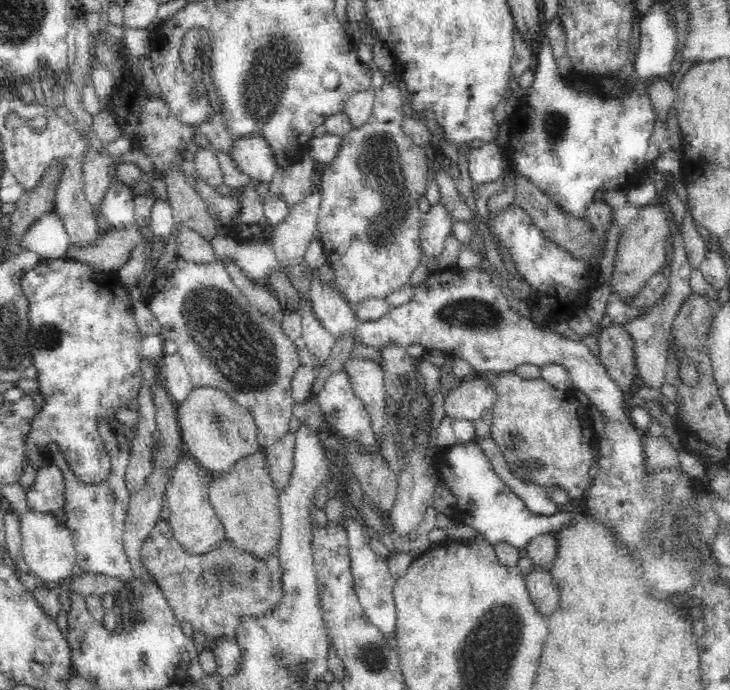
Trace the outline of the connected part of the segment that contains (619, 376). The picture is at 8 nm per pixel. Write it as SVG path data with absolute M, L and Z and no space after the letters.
M611 324L603 325L597 339L600 344L600 363L606 367L606 371L622 392L629 392L630 387L637 384L634 357L636 345L633 336L626 332L624 326Z

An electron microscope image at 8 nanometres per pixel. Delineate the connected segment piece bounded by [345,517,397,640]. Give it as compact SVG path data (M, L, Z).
M353 517L346 522L347 541L349 544L350 565L352 565L352 576L354 590L358 595L358 600L364 609L364 614L367 620L374 627L380 629L382 636L388 640L396 635L397 610L393 599L393 588L395 578L390 575L389 564L384 558L378 557L369 547L369 542L366 540L364 530L360 521Z

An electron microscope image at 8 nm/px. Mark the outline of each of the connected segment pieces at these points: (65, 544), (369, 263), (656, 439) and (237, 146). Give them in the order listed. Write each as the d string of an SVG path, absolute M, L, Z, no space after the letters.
M28 510L20 515L22 550L29 572L45 583L65 582L72 576L76 553L72 533L69 528L58 522L55 515Z
M383 85L378 89L372 112L366 124L354 128L341 137L341 147L336 158L322 167L322 200L318 210L317 229L322 248L326 251L327 263L336 278L334 286L352 306L369 299L386 299L392 292L409 284L412 272L422 260L420 245L420 220L418 200L428 188L428 156L423 147L412 142L402 130L404 100L396 86Z
M647 434L641 445L645 454L645 472L650 474L652 470L666 470L666 468L677 468L680 470L680 449L686 450L685 446L676 449L668 438L662 436L651 436Z
M250 135L234 141L229 152L236 167L254 183L270 182L276 172L276 159L266 139Z

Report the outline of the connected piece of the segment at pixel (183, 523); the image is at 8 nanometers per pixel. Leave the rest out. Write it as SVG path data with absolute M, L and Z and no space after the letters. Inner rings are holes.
M180 456L177 459L167 487L167 502L170 507L169 525L176 540L184 547L188 554L206 554L212 550L216 543L225 538L225 530L209 499L210 478L208 474L198 467L194 458Z

